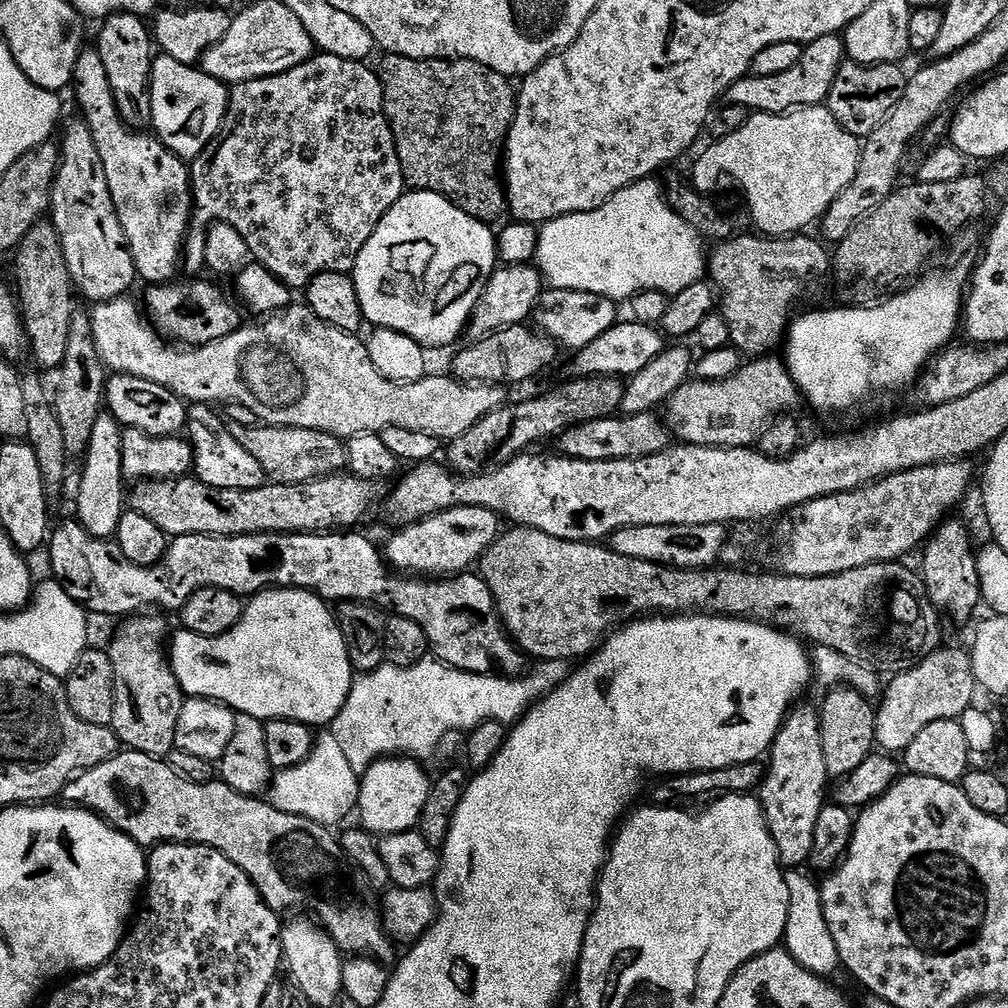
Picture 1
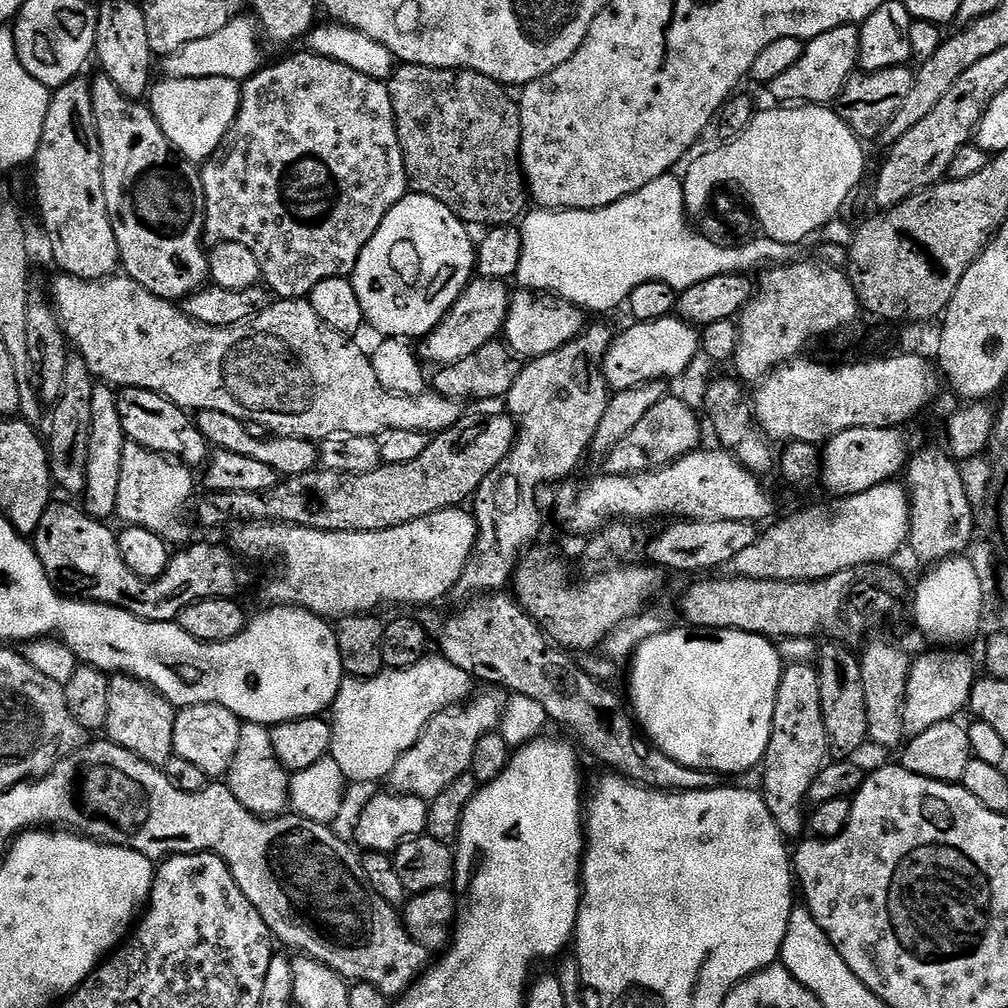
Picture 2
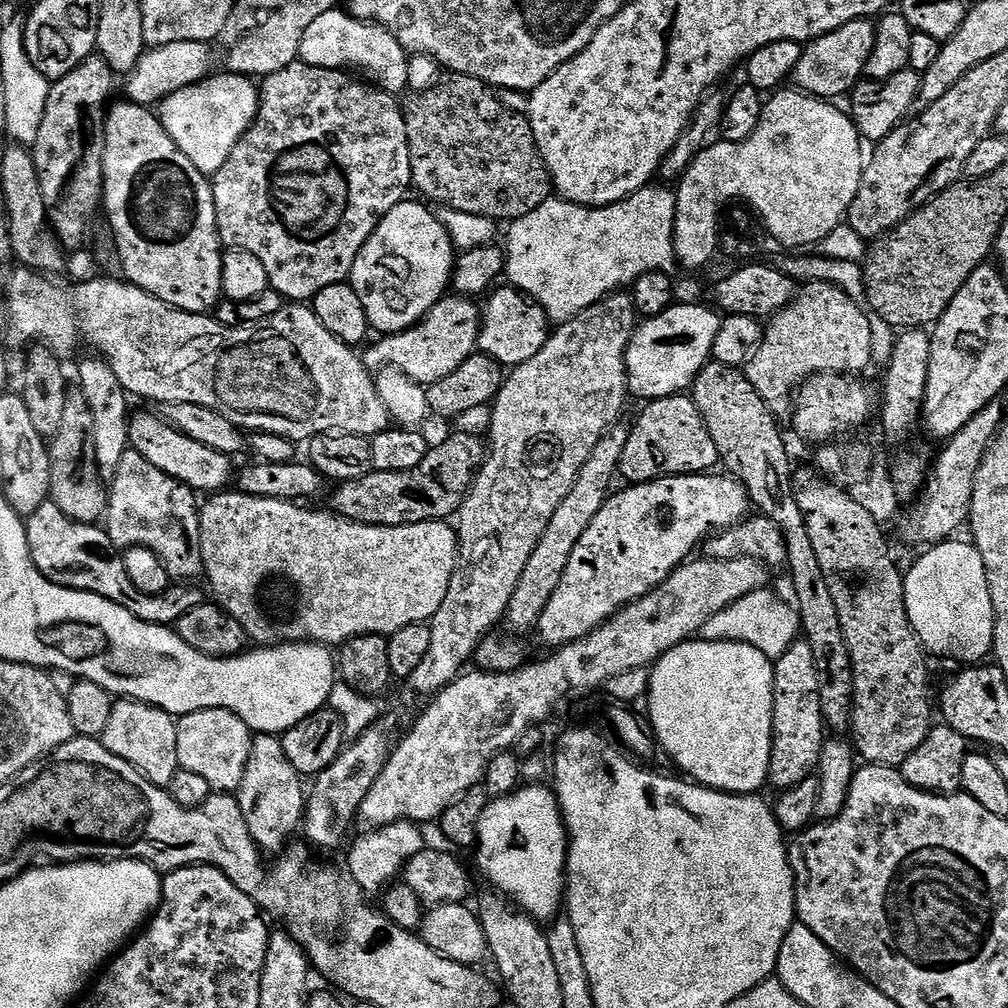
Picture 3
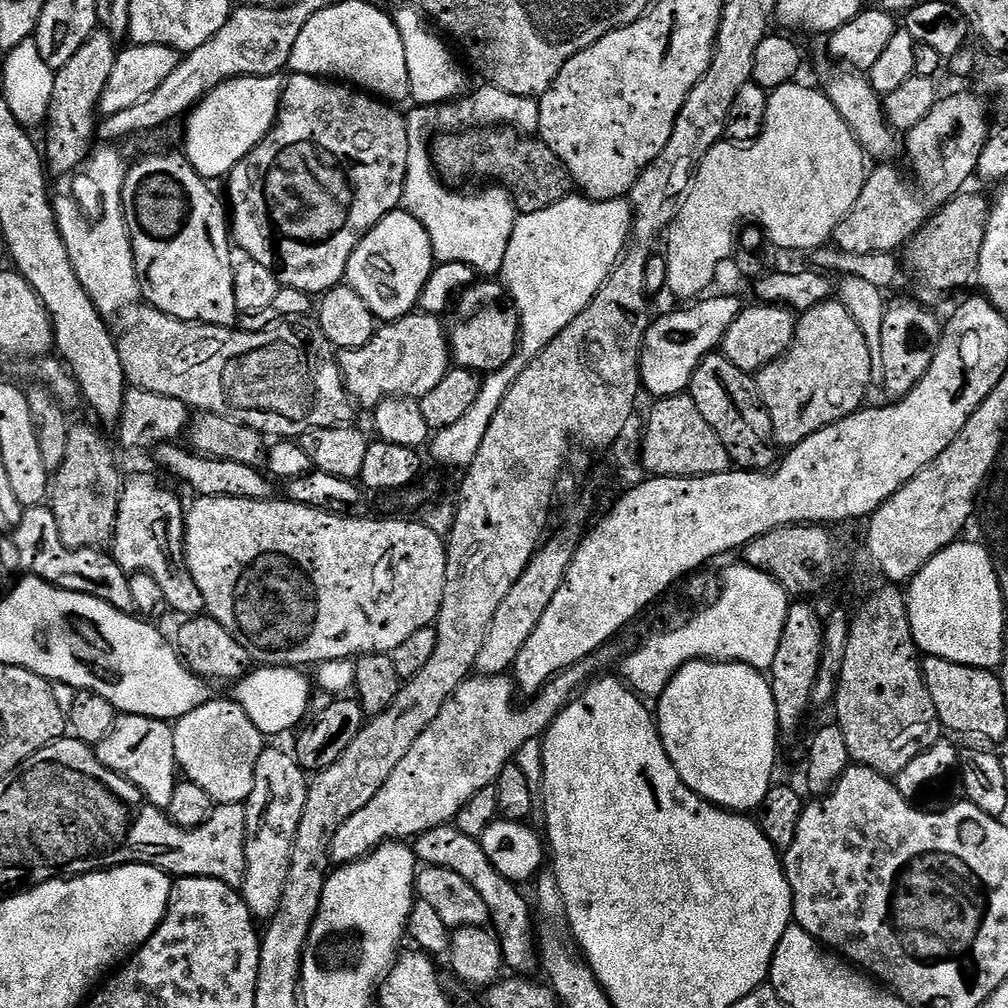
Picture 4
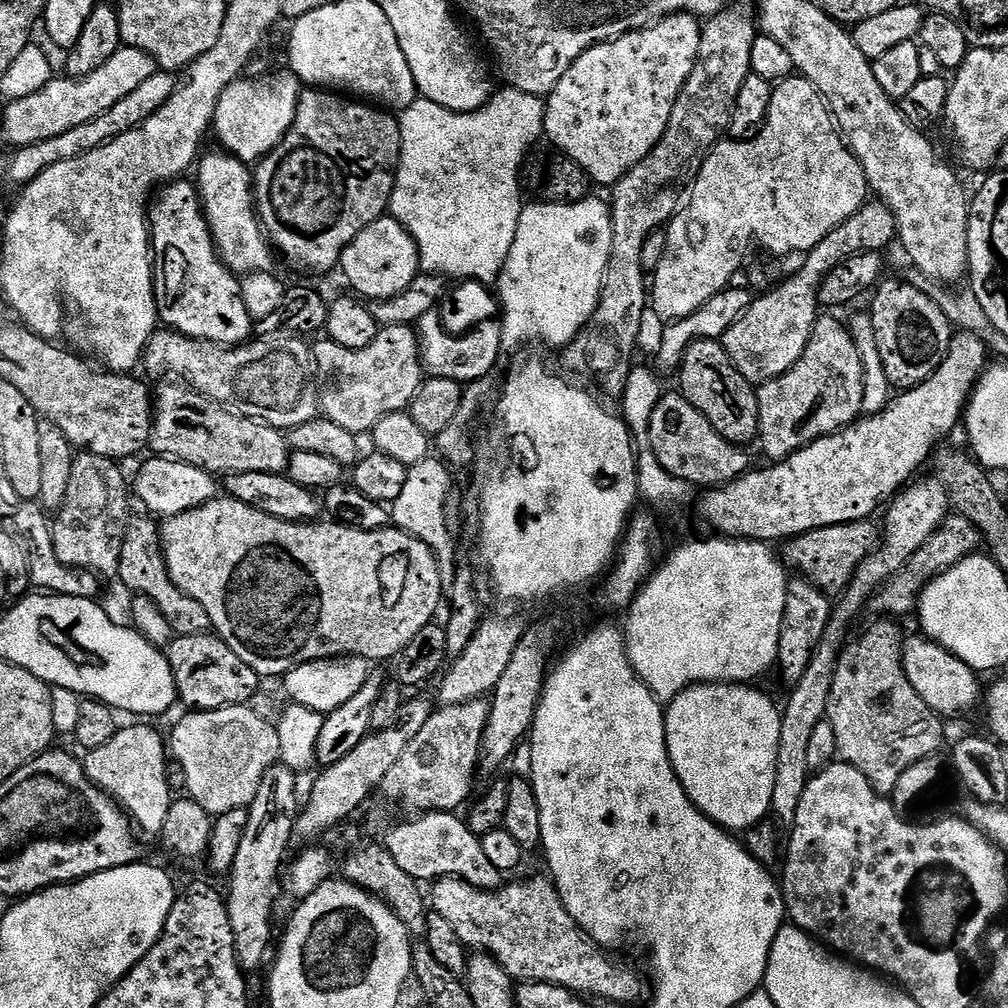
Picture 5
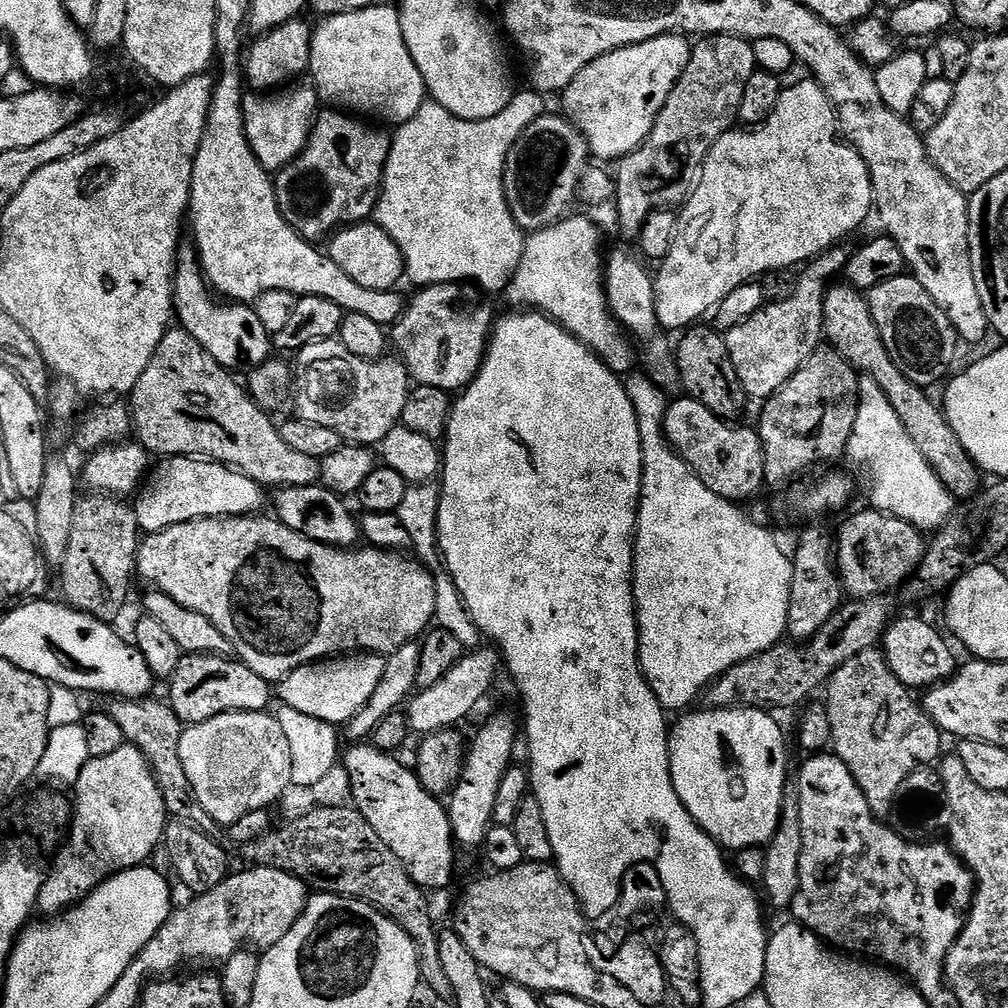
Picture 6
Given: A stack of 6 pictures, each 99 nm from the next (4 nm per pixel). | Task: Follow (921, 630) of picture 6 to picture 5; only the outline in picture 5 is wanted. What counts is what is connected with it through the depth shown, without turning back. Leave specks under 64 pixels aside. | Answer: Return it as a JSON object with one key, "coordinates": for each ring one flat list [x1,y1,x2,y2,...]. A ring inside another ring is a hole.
{"coordinates":[[909,635,904,641,904,669,906,678,910,678,910,686,918,690,918,698,922,698,922,702,926,702,926,706,930,706,930,710,934,710,941,718,960,716,970,711,975,704,977,707,982,700,981,677,977,672,966,666,962,658,946,651,927,636,915,635]]}

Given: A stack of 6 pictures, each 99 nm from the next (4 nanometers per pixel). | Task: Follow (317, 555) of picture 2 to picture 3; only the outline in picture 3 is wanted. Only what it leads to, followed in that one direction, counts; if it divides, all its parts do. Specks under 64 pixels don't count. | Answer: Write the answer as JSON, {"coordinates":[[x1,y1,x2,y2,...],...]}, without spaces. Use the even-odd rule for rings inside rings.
{"coordinates":[[225,490,203,501,200,510,200,553,204,563,203,575,208,576,207,587,210,596,220,607,225,608,242,630,246,630,249,641,256,646,275,646,285,642,311,642,325,646,339,646,355,636,394,635,402,626,414,626,431,621,432,616,442,606,446,590,450,590,450,578,456,569,456,559,460,553,460,542,455,527,442,520,403,524,402,526,366,526,353,520,345,520,331,511,311,512,311,507,301,506,290,500,274,498,254,498,239,490]]}

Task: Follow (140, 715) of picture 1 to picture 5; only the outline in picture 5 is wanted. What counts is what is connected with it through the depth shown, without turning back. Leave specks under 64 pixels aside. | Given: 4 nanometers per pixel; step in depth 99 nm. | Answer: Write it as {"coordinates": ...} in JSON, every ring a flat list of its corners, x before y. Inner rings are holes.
{"coordinates":[[148,722,132,723,136,724,129,728,117,727,114,738,110,738,106,746,91,749,82,763,89,778,128,813,133,825,141,833,149,832,156,838,162,830,162,822,167,821,166,814,174,799,168,785,170,756,166,751,165,737,164,740,160,737,158,729,151,728]]}

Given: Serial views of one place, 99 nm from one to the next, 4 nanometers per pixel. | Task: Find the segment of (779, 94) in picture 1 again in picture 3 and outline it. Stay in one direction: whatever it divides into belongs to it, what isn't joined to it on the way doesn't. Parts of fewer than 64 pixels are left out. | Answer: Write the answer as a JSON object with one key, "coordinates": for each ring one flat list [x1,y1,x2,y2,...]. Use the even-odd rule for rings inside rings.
{"coordinates":[[868,18,851,20,830,30,830,34,822,34,817,40,807,41,798,58,796,71,790,77,791,83,799,91,808,96,817,96,820,100,832,102,837,99,835,96,847,97,864,76,875,41,876,24]]}

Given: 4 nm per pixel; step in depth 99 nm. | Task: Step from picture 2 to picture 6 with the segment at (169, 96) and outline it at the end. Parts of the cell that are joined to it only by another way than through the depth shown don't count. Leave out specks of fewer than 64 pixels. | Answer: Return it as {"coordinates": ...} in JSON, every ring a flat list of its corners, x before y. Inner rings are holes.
{"coordinates":[[296,82,291,86,281,87,279,90,269,91,267,94,248,94,244,98,244,133,248,135,248,145,258,162,266,169,279,170,288,165,295,156,300,155,304,144,312,134,312,126,318,115,318,97,315,87,311,83]]}

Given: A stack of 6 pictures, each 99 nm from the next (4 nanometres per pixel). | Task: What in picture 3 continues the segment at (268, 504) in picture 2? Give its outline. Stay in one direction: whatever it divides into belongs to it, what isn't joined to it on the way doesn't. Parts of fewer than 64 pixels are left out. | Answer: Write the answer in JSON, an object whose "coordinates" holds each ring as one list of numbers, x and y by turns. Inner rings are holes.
{"coordinates":[[456,432,437,448,436,445,429,447,426,458,422,458,422,462,418,462,414,470,374,470,357,480,337,483,330,505,331,511,345,520,353,520,366,526,402,526,431,520,447,521,459,513,480,473,480,467,484,465,485,455,486,444,480,436]]}

